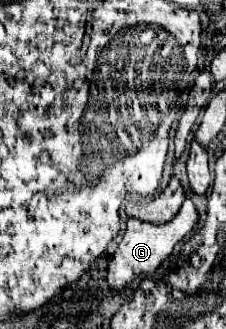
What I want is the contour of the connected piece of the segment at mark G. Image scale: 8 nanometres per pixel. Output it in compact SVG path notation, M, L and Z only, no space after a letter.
M184 200L178 216L174 216L170 224L146 224L142 220L128 218L126 234L108 264L108 282L114 288L114 292L122 292L124 286L132 282L134 276L138 274L152 274L162 264L162 260L166 260L166 256L172 254L176 242L180 242L196 226L196 222L198 222L198 212L192 200Z

